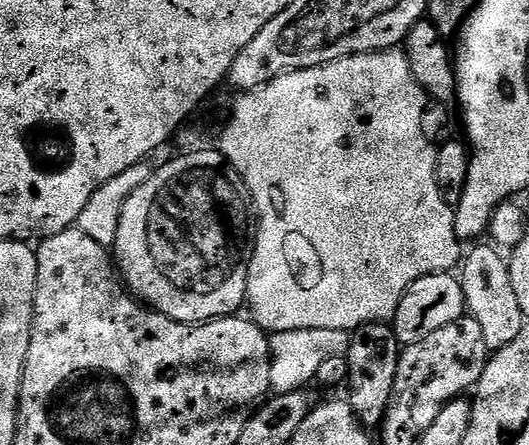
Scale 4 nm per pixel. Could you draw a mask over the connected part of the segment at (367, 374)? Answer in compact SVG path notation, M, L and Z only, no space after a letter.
M379 321L360 326L351 334L351 338L352 342L346 354L349 365L346 400L352 405L363 426L376 427L383 422L392 398L402 346L391 324Z

